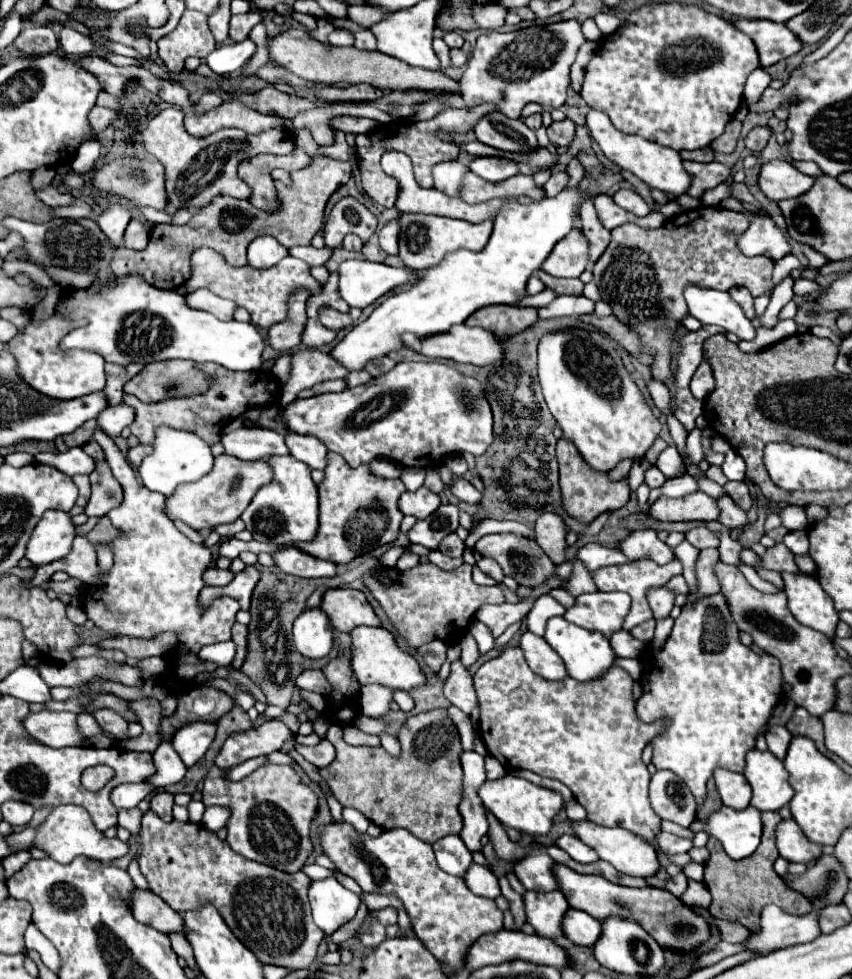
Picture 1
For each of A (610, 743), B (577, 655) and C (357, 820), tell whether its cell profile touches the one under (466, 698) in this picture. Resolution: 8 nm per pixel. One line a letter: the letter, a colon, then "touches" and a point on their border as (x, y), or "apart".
A: touches (475, 691)
B: apart
C: apart

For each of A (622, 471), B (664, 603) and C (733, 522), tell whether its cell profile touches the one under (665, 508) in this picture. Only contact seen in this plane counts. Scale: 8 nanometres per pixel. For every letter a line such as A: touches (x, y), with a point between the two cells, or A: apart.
A: apart
B: apart
C: touches (718, 508)

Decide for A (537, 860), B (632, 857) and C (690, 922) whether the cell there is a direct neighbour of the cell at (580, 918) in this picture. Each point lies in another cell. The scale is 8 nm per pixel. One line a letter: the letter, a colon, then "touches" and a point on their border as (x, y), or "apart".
A: apart
B: apart
C: touches (585, 912)

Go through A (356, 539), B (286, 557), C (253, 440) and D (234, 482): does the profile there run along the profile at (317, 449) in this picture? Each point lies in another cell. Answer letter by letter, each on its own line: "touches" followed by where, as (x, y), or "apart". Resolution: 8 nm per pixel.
A: touches (326, 460)
B: apart
C: touches (286, 444)
D: apart

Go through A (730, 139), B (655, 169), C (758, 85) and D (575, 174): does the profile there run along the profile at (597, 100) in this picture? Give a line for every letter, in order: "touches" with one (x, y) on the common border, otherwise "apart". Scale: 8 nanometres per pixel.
A: touches (722, 131)
B: touches (632, 133)
C: touches (746, 81)
D: apart

